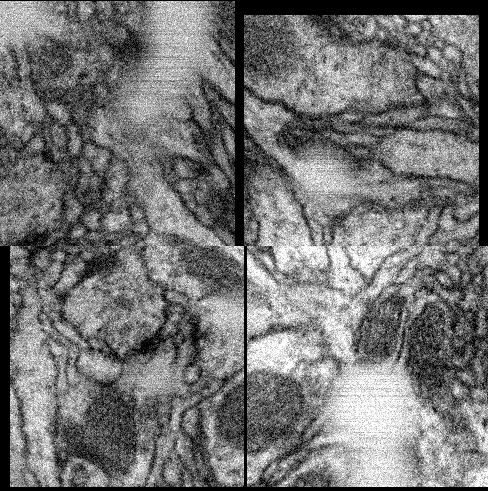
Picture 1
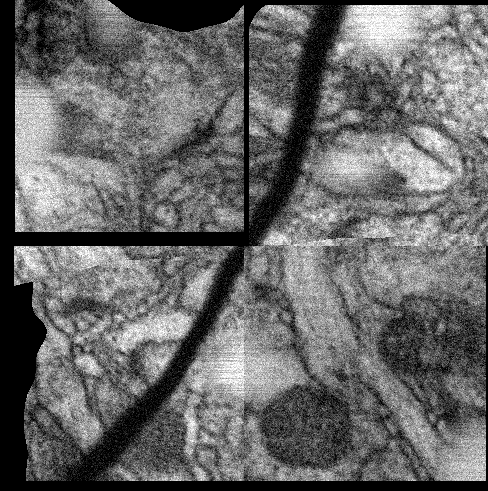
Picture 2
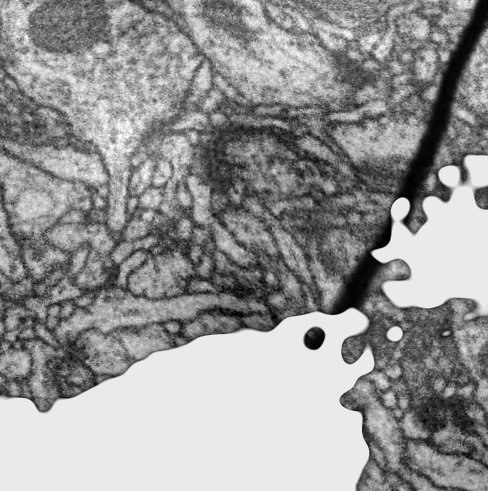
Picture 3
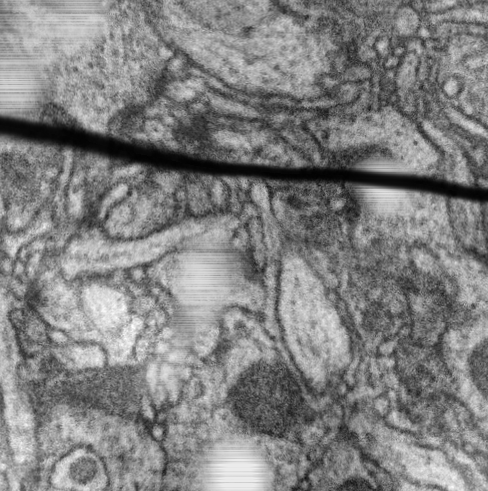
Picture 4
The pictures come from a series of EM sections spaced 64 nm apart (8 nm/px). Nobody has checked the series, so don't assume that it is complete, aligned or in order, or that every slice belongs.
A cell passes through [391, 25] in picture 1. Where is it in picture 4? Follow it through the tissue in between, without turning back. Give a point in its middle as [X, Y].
[406, 76]

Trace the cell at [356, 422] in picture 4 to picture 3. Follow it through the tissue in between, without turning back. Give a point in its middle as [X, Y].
[453, 472]

